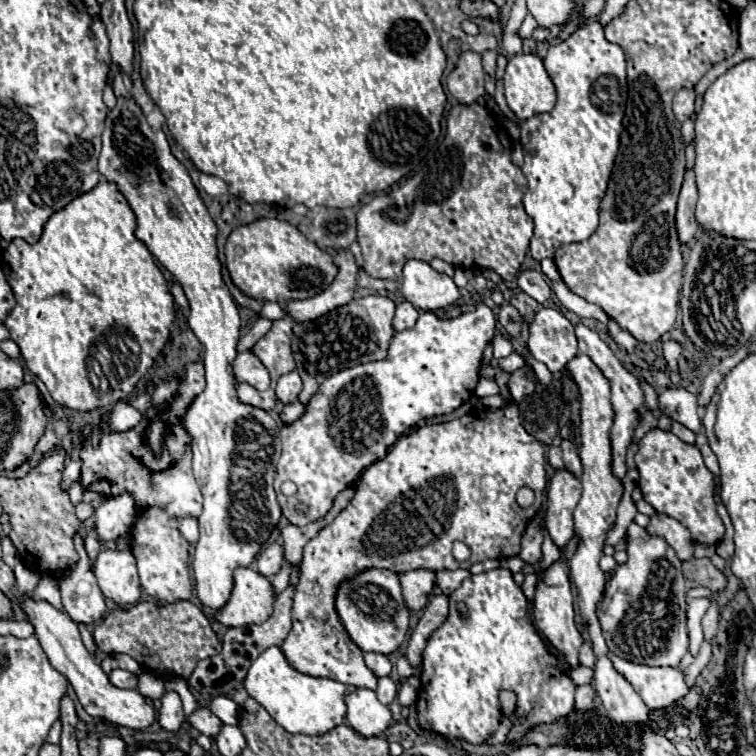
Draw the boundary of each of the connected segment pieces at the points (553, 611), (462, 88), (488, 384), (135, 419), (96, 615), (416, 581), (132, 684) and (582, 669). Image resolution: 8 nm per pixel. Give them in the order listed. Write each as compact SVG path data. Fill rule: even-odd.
M558 559L556 563L550 565L546 571L544 581L538 583L536 587L536 597L532 605L532 615L538 631L558 649L558 653L564 657L564 661L570 667L578 667L578 649L582 645L582 635L576 629L574 623L574 609L572 609L572 591L570 591L570 579L568 579L568 565L566 561Z
M462 51L456 67L448 75L448 91L460 103L474 103L484 95L484 71L482 61L476 51Z
M480 379L478 387L474 389L476 397L486 397L486 395L500 395L500 387L496 385L496 381L488 381L488 379Z
M120 401L110 415L110 427L114 431L126 431L130 427L134 427L136 423L140 423L140 413L126 401Z
M80 535L74 537L76 551L80 561L66 573L66 579L60 581L60 593L66 613L76 623L98 623L106 613L104 595L96 583L94 573L88 567L88 555L84 551L84 541Z
M428 569L408 571L400 575L400 583L402 583L402 593L408 609L416 611L428 603L428 597L432 595L432 589L436 583L436 573Z
M114 669L114 671L110 671L110 673L108 673L108 679L110 679L110 683L112 683L114 687L120 687L120 689L136 689L136 685L138 685L136 675L132 675L132 673L124 671L124 669Z
M580 665L578 669L566 669L566 675L570 675L570 681L574 685L586 685L586 683L590 683L594 671L588 669L586 666Z

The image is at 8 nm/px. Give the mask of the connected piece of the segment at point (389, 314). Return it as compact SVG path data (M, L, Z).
M368 295L350 301L346 307L328 311L326 315L322 315L322 319L314 319L308 323L294 323L292 353L296 361L296 371L300 373L304 383L298 399L302 403L308 403L324 379L346 367L384 359L390 337L394 335L392 317L394 317L394 301L390 297Z

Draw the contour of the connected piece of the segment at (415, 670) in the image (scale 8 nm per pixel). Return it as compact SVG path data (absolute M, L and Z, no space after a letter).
M400 657L400 659L398 659L398 673L400 673L400 677L412 677L412 675L414 675L414 677L420 677L422 665L412 667L406 657Z

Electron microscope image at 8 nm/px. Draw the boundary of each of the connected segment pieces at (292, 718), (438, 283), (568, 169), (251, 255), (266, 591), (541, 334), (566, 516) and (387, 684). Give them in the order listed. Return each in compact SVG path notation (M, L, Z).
M270 647L258 655L258 659L248 669L244 687L248 695L256 699L278 725L282 725L290 733L302 735L322 735L340 725L346 717L344 697L352 689L350 685L338 683L334 679L310 677L296 671L288 663L280 647Z
M410 259L404 265L404 277L400 285L402 295L418 311L436 311L458 301L460 293L452 277L438 273L426 261Z
M590 19L588 23L584 23L582 27L578 27L568 39L560 41L558 45L552 45L544 57L544 69L550 75L554 87L556 87L556 105L550 113L540 113L534 115L530 119L526 119L522 123L522 131L520 131L520 143L522 143L522 151L524 151L524 165L522 165L522 173L528 179L528 191L524 195L524 207L526 213L534 219L534 235L530 239L530 253L536 261L542 261L546 257L554 257L554 251L564 245L564 243L572 243L572 241L584 241L588 239L596 227L598 227L598 205L602 201L602 195L606 193L606 183L610 179L610 171L614 167L614 159L618 153L618 139L620 139L620 131L622 131L622 117L624 117L624 103L626 103L626 59L624 53L618 45L606 41L604 37L604 29L596 19Z
M256 219L236 227L226 239L226 267L234 285L248 297L258 301L286 303L308 299L324 291L336 277L338 269L332 257L316 243L308 241L294 225L280 219Z
M252 567L234 571L234 589L230 601L216 613L216 619L226 627L244 627L264 623L270 617L276 595L272 583Z
M540 309L529 324L527 348L552 373L562 371L578 353L574 325L556 309Z
M568 469L554 471L548 483L546 527L558 547L566 545L574 535L572 513L574 507L578 505L580 493L582 493L582 483L574 473L570 473Z
M390 677L378 679L376 695L378 695L378 701L380 701L380 703L390 705L390 703L396 699L396 693L398 693L398 687L396 687L396 683L394 683Z

